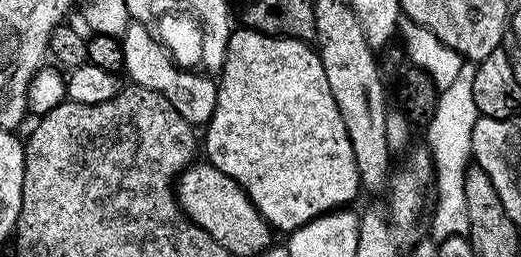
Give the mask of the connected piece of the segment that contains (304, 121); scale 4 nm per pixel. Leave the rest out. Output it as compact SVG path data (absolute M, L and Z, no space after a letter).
M252 29L234 30L227 41L227 57L221 66L217 79L217 100L212 117L203 131L204 158L219 173L227 173L247 193L247 197L259 209L261 216L266 219L274 232L288 233L307 225L312 219L327 215L334 209L344 208L359 192L355 153L351 149L351 141L347 137L347 129L343 125L343 117L339 117L339 109L335 105L335 97L331 97L331 85L327 85L327 73L323 73L321 58L308 42L300 39L286 39L275 35L264 35L262 31Z

